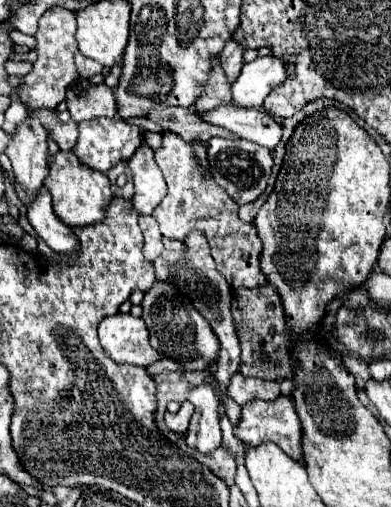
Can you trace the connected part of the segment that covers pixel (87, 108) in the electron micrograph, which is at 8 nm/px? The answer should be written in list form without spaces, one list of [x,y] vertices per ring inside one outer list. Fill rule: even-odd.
[[[80,77],[80,95],[76,95],[72,89],[66,93],[68,111],[76,121],[92,121],[98,117],[112,119],[116,115],[114,99],[114,91],[108,85],[92,85],[84,77]]]

